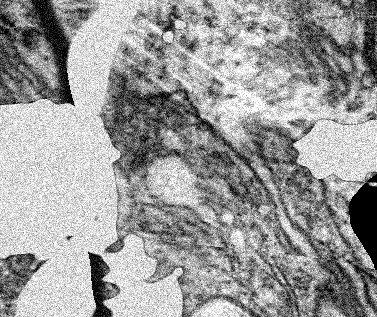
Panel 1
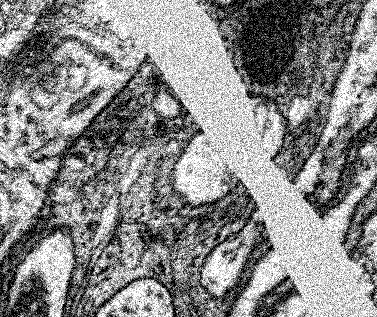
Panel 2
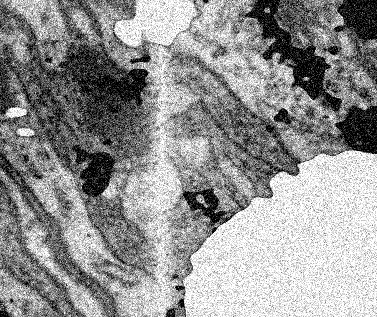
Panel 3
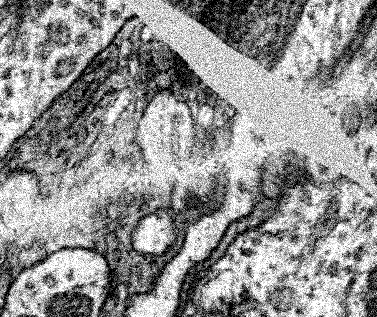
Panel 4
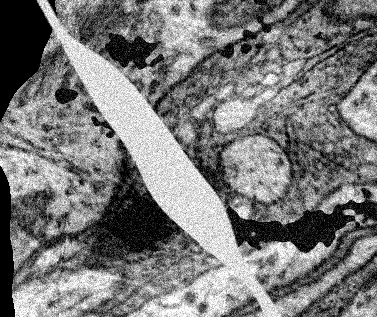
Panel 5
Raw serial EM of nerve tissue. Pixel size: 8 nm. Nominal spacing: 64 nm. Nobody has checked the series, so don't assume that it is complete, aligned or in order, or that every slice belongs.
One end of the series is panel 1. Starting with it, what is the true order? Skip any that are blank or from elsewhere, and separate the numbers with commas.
1, 5, 3, 2, 4

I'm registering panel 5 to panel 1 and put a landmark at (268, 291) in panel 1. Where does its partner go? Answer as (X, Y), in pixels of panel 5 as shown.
(347, 60)

